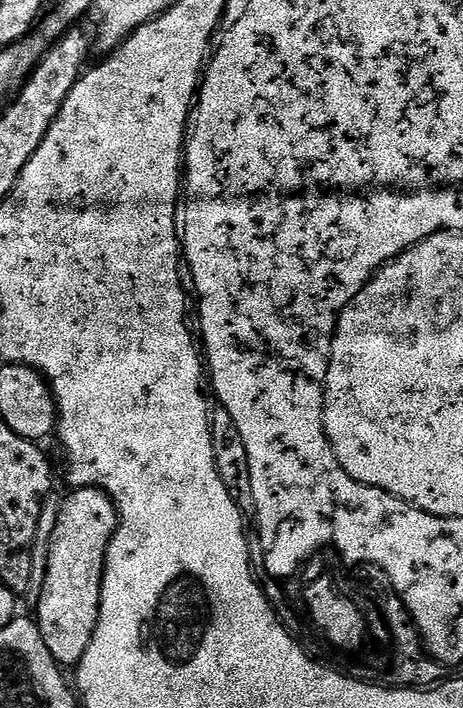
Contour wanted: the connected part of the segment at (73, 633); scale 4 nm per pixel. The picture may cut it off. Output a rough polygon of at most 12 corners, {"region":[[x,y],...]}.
{"region":[[98,488],[56,510],[34,619],[75,666],[98,626],[119,516]]}

